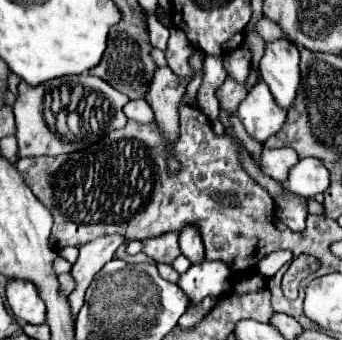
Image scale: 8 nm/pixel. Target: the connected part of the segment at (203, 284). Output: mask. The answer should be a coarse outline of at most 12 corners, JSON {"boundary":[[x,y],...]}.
{"boundary":[[192,265],[178,285],[188,307],[232,289],[228,267]]}

